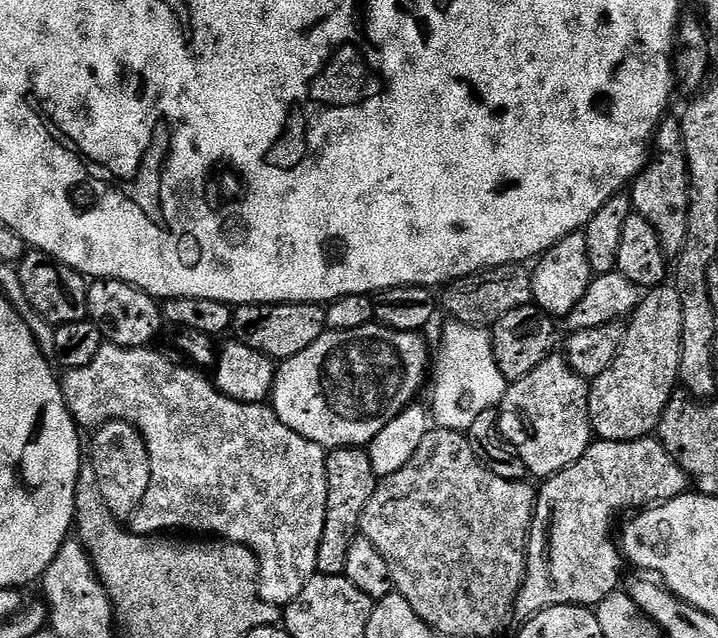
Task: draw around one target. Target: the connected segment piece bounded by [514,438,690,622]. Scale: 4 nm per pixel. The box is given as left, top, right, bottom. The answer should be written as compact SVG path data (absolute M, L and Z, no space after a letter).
M645 438L642 440L627 440L626 442L614 442L613 440L597 439L586 450L586 454L582 454L582 458L578 458L578 462L574 462L570 466L566 466L566 470L562 470L558 474L547 477L543 481L544 485L539 485L536 494L536 509L532 515L532 530L528 533L528 565L524 571L524 584L520 587L520 593L516 599L516 607L514 609L515 619L523 622L529 620L532 616L537 616L544 608L553 608L559 604L578 604L581 606L597 606L609 594L617 591L622 584L622 576L620 580L620 564L622 565L622 552L612 541L612 523L616 520L619 512L624 512L627 508L636 507L636 510L643 509L645 506L655 506L663 501L672 500L675 496L682 496L689 491L690 481L687 474L678 466L678 462L674 462L674 458L666 451L664 445L656 438Z

